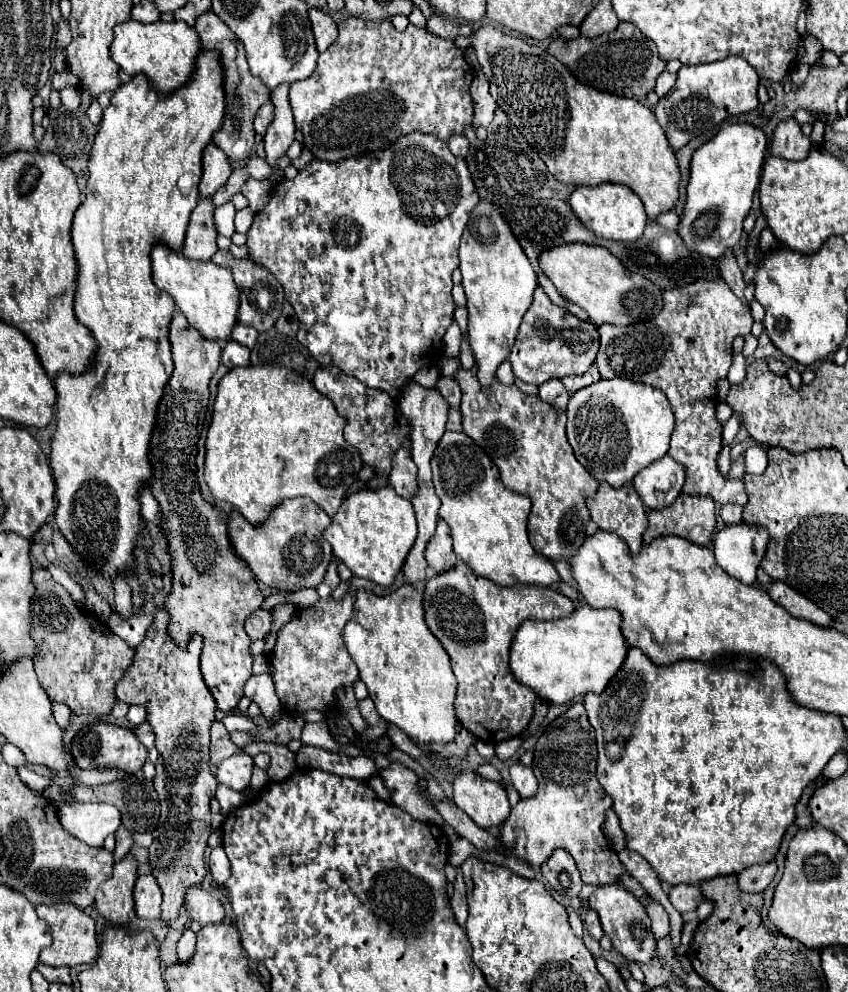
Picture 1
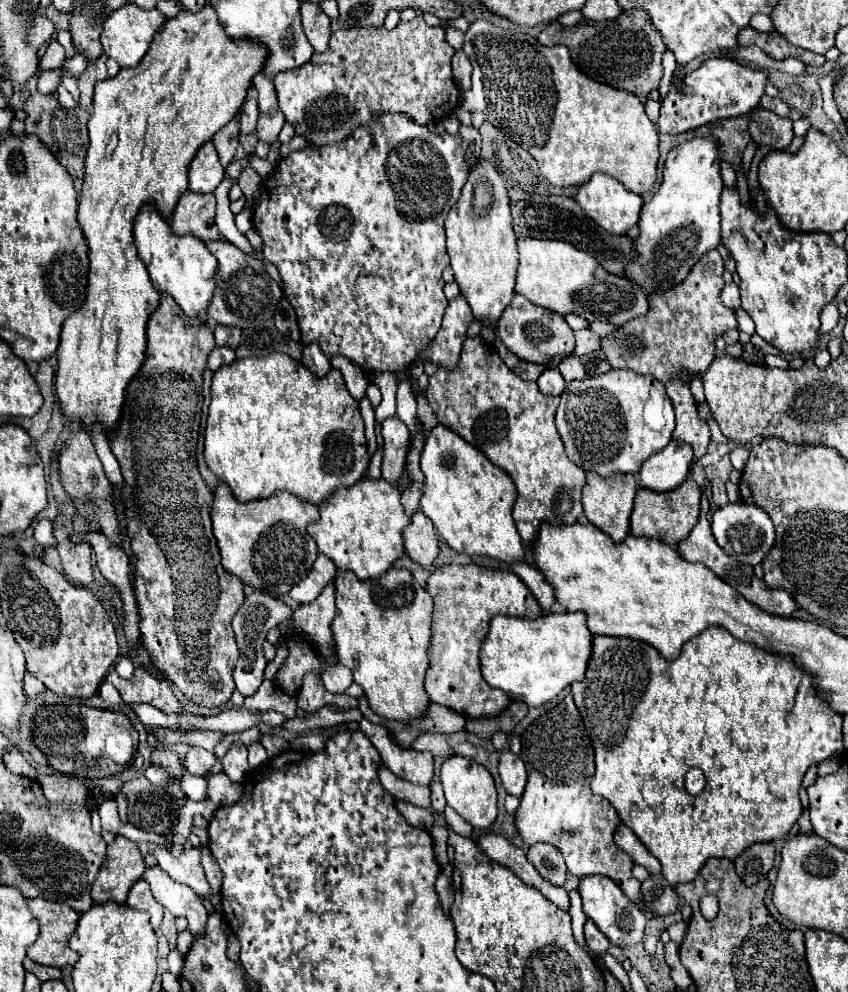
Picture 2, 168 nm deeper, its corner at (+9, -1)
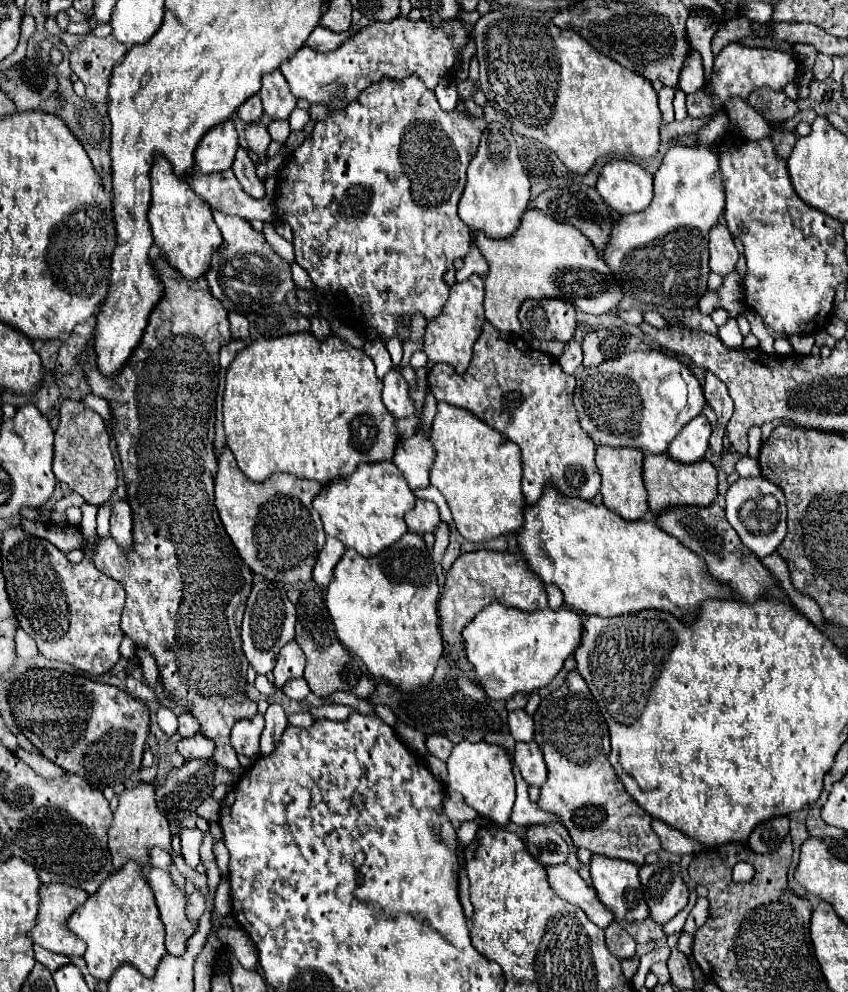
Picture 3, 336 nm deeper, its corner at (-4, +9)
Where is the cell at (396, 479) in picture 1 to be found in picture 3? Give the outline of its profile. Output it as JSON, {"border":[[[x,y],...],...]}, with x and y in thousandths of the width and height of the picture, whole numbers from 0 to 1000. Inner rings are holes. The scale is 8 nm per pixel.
{"border":[[[461,373],[452,381],[452,405],[466,421],[485,421],[492,417],[492,411],[487,409],[487,403],[482,401],[480,385],[466,373]]]}

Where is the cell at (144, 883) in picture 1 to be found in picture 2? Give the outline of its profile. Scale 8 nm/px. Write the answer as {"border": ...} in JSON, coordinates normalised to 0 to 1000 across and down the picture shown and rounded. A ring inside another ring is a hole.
{"border":[[[163,887],[163,889],[153,895],[149,911],[151,911],[153,915],[175,919],[175,921],[177,921],[177,931],[179,931],[182,938],[189,933],[191,923],[193,923],[193,913],[182,907],[182,903],[179,903],[179,899],[177,899],[177,893],[175,893],[170,887]]]}

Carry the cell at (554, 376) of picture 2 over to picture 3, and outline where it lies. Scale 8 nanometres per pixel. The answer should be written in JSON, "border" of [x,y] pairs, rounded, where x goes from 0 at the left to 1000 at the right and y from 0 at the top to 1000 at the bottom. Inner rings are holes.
{"border":[[[673,343],[669,349],[666,349],[666,353],[664,353],[664,357],[659,359],[659,369],[666,373],[666,377],[678,377],[680,373],[683,373],[683,369],[685,369],[685,363],[688,363],[688,357],[685,357],[685,347],[680,347],[678,343]]]}

